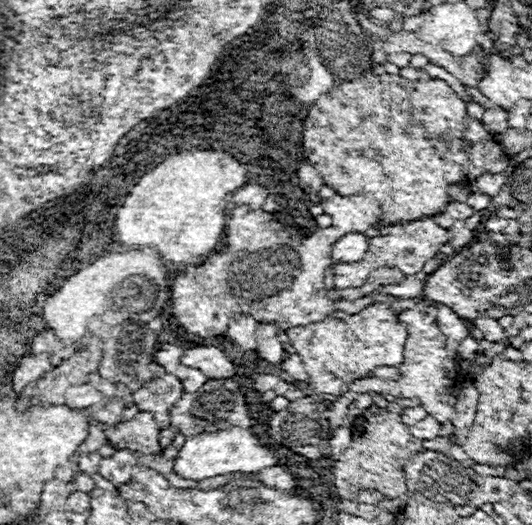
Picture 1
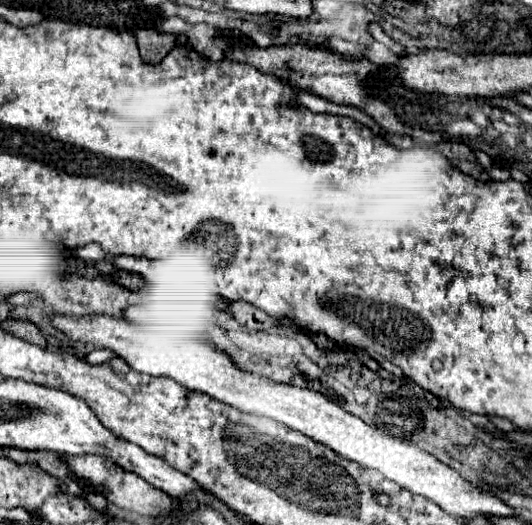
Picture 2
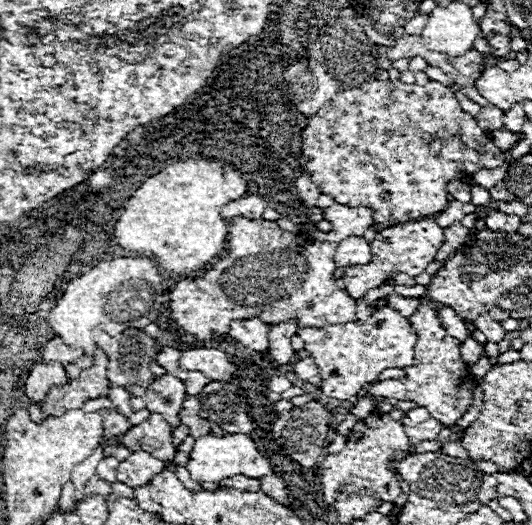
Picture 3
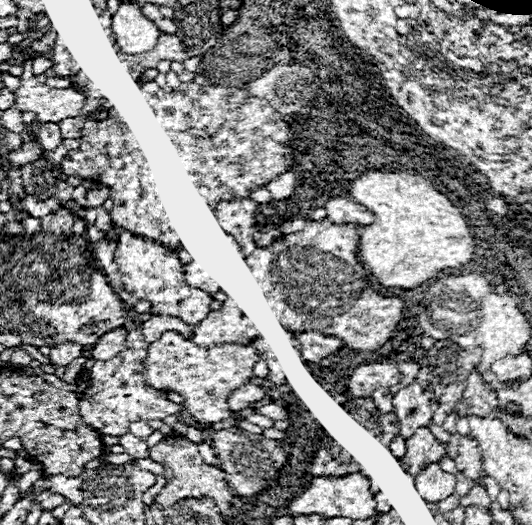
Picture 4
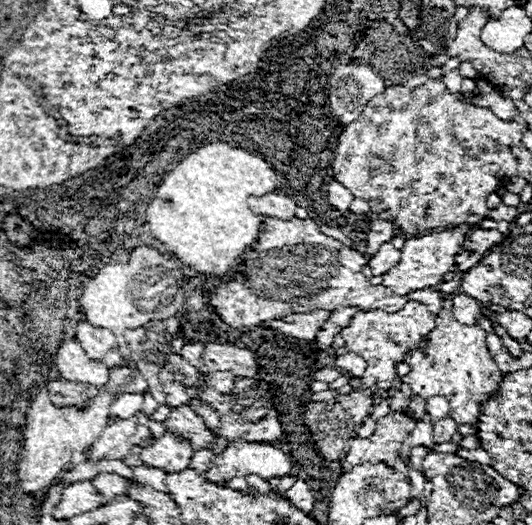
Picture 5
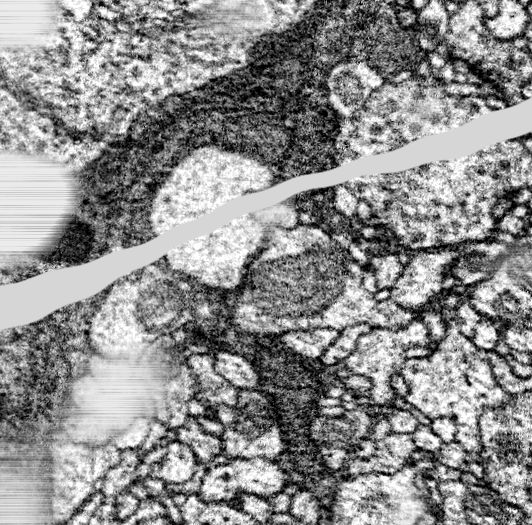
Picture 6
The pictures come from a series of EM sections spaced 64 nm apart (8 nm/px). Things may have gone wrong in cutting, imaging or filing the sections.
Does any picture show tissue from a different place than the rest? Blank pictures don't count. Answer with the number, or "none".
2

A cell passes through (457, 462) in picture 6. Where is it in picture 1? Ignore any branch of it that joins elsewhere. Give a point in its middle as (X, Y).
(431, 427)

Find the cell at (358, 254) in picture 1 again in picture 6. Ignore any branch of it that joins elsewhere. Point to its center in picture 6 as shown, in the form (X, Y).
(387, 270)

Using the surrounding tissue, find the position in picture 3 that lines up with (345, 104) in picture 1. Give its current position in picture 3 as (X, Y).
(347, 111)

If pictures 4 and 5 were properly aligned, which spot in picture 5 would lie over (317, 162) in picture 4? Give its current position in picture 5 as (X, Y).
(313, 164)

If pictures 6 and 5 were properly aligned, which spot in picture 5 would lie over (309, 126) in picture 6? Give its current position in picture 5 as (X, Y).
(310, 135)

